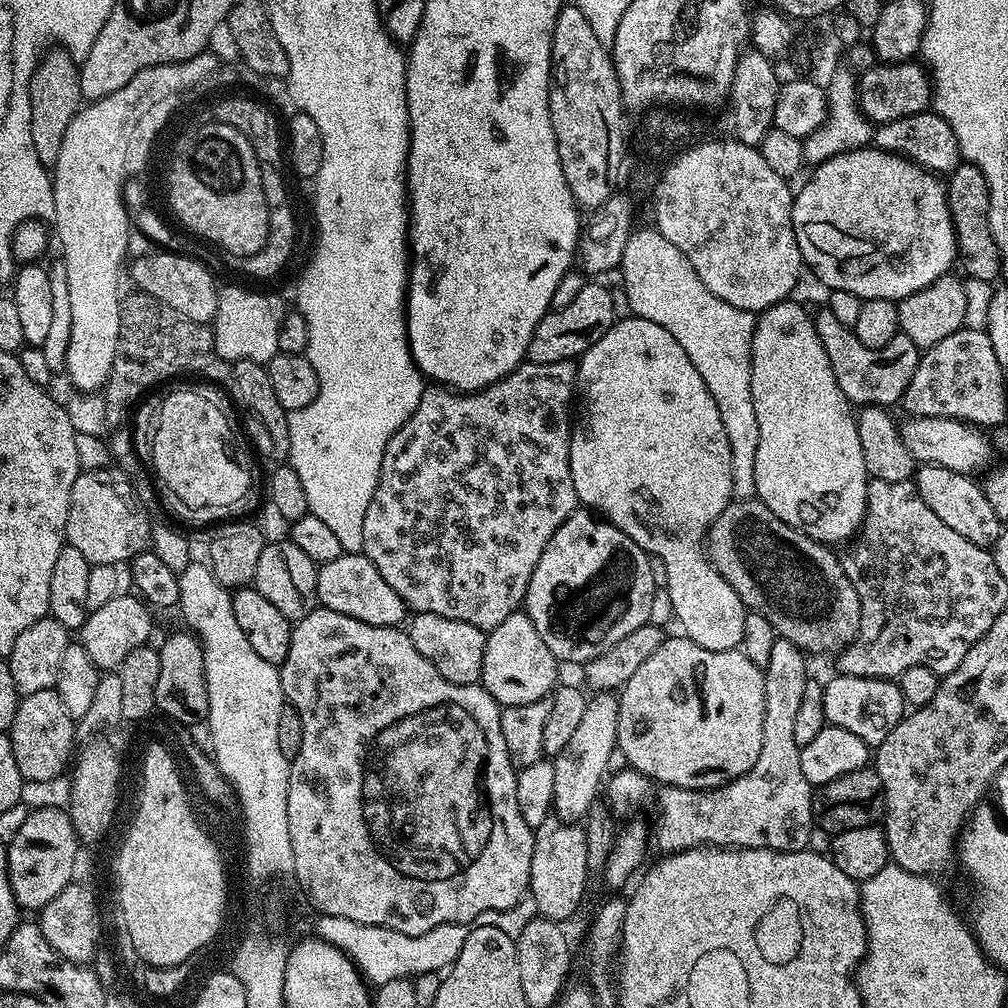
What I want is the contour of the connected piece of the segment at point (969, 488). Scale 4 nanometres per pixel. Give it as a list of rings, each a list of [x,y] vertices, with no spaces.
[[[921,464],[916,469],[914,483],[922,502],[950,526],[950,530],[962,534],[966,542],[974,542],[974,546],[982,546],[991,549],[993,544],[998,542],[1002,531],[1002,522],[998,514],[994,514],[994,509],[990,507],[990,501],[987,500],[983,487],[976,484],[971,475],[954,470],[946,470],[946,466],[941,464]]]

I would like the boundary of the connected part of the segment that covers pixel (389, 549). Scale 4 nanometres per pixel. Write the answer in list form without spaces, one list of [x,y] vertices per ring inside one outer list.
[[[571,360],[545,364],[525,362],[509,376],[483,388],[481,392],[457,392],[443,386],[425,387],[414,414],[410,414],[406,423],[392,435],[382,458],[380,484],[366,510],[366,518],[362,518],[362,554],[378,566],[378,574],[386,578],[394,594],[398,594],[413,613],[442,614],[442,618],[470,622],[470,626],[478,626],[487,634],[506,622],[506,618],[523,605],[524,595],[530,586],[530,574],[534,574],[534,566],[538,566],[538,558],[542,558],[546,542],[554,538],[554,530],[558,530],[558,526],[562,526],[562,522],[566,522],[566,518],[578,508],[574,478],[570,478],[574,397],[578,392],[576,369],[577,365]]]

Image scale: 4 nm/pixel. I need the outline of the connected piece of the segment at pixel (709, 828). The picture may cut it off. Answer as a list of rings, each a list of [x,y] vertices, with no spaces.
[[[777,638],[774,642],[774,650],[770,650],[770,662],[762,669],[764,673],[764,717],[762,718],[762,754],[758,754],[758,762],[746,770],[746,774],[736,776],[728,784],[723,784],[717,788],[670,788],[667,786],[659,789],[656,796],[656,828],[654,824],[654,844],[661,848],[661,853],[673,854],[675,852],[685,852],[688,848],[699,848],[701,846],[711,846],[713,848],[769,848],[775,852],[803,852],[807,849],[808,839],[814,827],[812,819],[812,798],[814,795],[814,785],[806,782],[806,774],[802,774],[801,748],[794,742],[794,718],[800,715],[804,705],[804,695],[810,687],[808,680],[808,664],[806,653],[794,646],[794,642]]]

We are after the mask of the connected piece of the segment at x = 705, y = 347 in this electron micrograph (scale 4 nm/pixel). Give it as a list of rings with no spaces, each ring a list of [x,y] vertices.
[[[633,234],[630,242],[626,242],[626,254],[619,267],[624,271],[624,296],[628,299],[628,312],[641,316],[650,322],[658,322],[662,330],[670,333],[678,346],[686,350],[686,358],[694,362],[694,370],[702,374],[702,382],[706,382],[706,390],[710,390],[710,398],[714,398],[714,406],[718,406],[718,415],[722,418],[722,426],[726,426],[726,438],[730,442],[730,466],[732,467],[732,494],[737,500],[751,500],[756,496],[754,486],[754,457],[758,455],[758,417],[754,414],[754,394],[750,394],[750,366],[752,365],[752,339],[756,329],[757,313],[738,310],[730,306],[730,302],[722,302],[706,286],[702,286],[702,278],[694,274],[694,266],[672,245],[667,238],[659,234],[640,236]]]

